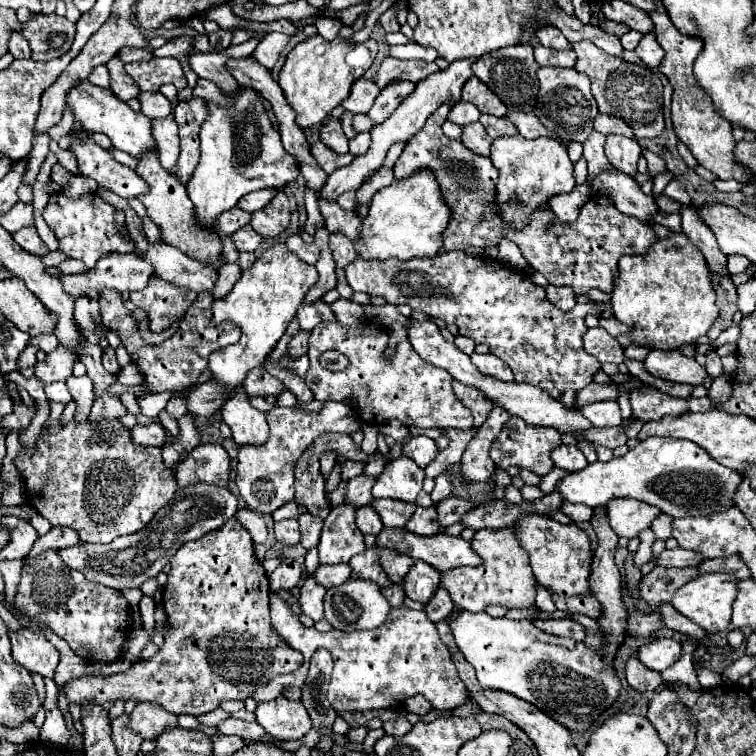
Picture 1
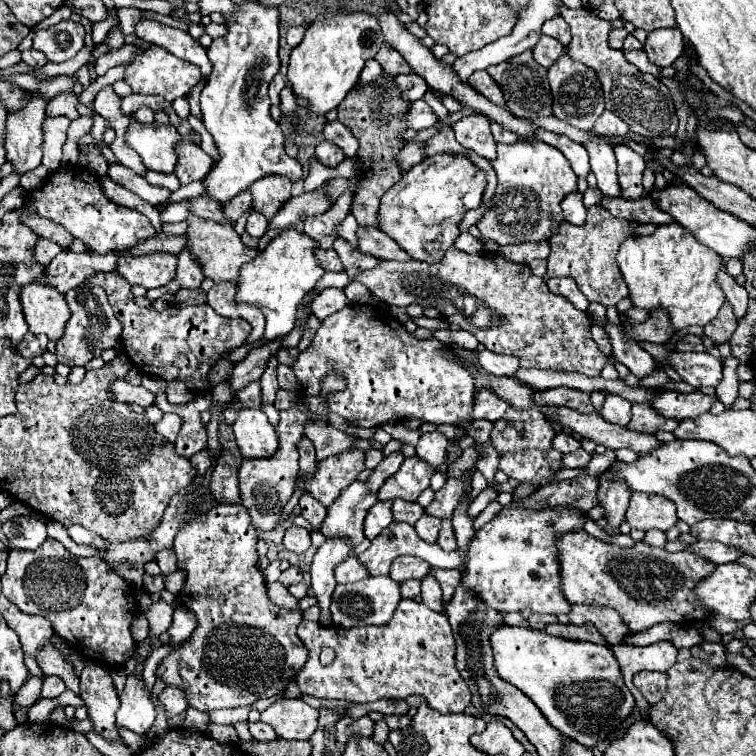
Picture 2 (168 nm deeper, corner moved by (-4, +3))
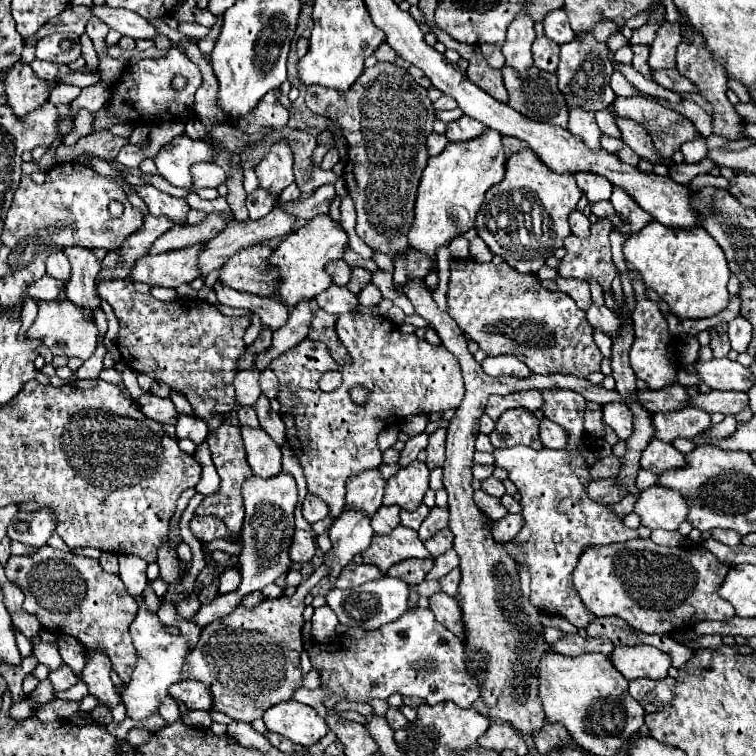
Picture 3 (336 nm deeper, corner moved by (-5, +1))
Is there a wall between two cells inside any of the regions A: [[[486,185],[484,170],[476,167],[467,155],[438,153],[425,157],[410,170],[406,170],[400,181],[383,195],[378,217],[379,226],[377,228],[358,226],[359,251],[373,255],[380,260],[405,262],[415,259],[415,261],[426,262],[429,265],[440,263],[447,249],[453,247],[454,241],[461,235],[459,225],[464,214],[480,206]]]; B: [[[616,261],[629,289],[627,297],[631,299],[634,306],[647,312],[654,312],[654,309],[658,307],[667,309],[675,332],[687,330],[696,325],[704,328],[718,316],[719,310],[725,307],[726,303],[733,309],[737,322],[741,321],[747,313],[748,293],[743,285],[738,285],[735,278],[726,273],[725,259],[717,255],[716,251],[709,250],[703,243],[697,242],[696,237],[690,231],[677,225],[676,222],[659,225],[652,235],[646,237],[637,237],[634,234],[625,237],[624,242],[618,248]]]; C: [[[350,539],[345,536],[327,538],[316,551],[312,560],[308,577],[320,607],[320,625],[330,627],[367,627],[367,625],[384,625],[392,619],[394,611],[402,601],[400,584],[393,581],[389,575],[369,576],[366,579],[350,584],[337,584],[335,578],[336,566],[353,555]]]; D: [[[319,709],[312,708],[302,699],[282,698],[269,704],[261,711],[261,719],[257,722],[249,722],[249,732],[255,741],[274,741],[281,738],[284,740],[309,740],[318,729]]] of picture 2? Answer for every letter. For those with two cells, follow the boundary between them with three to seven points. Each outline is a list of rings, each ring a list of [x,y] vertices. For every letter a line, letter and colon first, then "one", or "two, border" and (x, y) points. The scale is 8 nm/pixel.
A: two, border (378, 228), (383, 230), (411, 258)
B: two, border (723, 266), (716, 275), (716, 282), (724, 293), (727, 302)
C: two, border (336, 583), (330, 595), (329, 605), (330, 619), (333, 624)
D: two, border (258, 720), (269, 724), (278, 737)

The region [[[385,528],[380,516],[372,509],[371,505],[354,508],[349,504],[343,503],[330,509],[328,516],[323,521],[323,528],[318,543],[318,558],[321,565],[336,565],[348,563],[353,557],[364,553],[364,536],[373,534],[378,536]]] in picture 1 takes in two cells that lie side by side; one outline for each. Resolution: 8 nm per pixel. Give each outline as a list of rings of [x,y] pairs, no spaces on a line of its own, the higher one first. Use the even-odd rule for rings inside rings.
[[[343,503],[330,509],[323,521],[318,543],[321,565],[348,563],[353,557],[364,553],[364,536],[355,523],[357,508]]]
[[[371,505],[361,506],[356,510],[355,523],[360,532],[365,535],[373,534],[374,536],[378,536],[385,528],[380,516],[372,509]]]

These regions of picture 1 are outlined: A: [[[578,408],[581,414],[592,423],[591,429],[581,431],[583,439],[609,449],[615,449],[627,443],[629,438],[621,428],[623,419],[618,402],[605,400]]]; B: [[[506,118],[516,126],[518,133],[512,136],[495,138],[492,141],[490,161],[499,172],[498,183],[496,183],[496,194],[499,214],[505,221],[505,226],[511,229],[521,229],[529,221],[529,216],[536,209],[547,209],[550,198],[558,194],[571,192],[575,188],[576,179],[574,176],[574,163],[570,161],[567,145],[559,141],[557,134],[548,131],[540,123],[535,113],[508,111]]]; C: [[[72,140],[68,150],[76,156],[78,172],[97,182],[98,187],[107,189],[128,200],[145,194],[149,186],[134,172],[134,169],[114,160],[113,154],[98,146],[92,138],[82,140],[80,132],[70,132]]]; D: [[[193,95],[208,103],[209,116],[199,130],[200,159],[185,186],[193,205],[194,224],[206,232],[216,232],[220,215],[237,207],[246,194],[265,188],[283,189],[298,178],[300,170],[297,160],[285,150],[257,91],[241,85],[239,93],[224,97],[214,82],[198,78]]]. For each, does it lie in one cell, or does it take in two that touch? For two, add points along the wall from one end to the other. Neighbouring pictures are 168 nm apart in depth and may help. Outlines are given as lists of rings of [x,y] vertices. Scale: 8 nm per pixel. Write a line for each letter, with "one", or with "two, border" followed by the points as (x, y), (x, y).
A: two, border (620, 426), (606, 427), (592, 427)
B: two, border (518, 133), (526, 138), (547, 134), (557, 138)
C: one
D: one

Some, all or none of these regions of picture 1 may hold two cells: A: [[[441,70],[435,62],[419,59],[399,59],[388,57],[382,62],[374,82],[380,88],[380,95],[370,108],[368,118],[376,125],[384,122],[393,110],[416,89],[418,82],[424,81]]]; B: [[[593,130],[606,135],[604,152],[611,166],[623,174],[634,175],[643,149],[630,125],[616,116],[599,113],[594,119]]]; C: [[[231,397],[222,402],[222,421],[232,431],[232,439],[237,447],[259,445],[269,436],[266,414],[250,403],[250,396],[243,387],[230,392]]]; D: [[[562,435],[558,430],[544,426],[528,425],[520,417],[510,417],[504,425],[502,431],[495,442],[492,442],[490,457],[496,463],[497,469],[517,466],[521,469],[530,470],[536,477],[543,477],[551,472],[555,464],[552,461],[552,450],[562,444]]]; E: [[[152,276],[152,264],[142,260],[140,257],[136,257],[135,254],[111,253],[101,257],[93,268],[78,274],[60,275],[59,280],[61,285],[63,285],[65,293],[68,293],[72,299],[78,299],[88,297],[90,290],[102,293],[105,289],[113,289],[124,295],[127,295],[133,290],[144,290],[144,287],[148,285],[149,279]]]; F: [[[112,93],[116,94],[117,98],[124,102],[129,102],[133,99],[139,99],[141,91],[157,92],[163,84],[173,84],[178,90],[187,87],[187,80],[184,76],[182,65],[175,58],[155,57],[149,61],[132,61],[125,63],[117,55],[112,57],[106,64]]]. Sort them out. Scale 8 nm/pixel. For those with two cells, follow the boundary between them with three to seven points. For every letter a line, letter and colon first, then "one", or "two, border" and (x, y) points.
A: two, border (415, 84), (408, 79), (395, 80), (380, 90)
B: two, border (606, 135), (608, 133), (619, 133), (634, 138)
C: one
D: one
E: one
F: two, border (124, 62), (123, 69), (134, 80), (140, 91)

